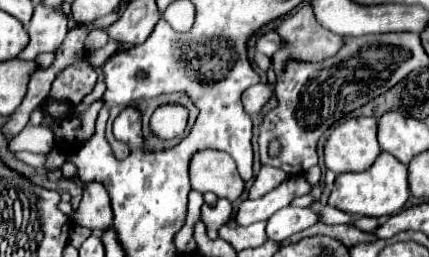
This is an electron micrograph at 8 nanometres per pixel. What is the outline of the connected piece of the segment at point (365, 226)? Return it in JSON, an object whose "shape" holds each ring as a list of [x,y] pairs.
{"shape":[[[357,218],[353,224],[363,232],[375,232],[381,226],[381,218]]]}

